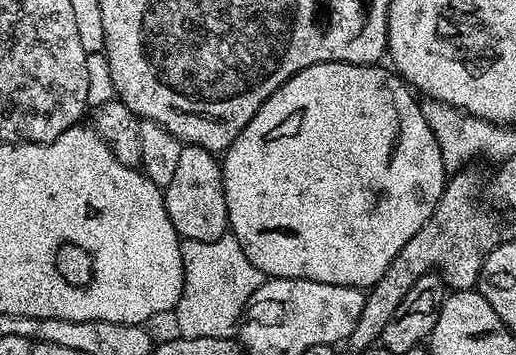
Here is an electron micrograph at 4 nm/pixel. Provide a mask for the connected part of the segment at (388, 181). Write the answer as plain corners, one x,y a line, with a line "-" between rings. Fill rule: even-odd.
325,62
293,74
293,78
286,80
262,104
257,114
249,118
245,130
241,130
241,134
237,134
227,151
222,153
223,189
230,235
237,238
241,250
245,250
245,258
249,258
249,262
253,262
253,266
257,266
257,270
262,272
264,277
301,278
366,290
379,281
381,274
385,274
389,262
397,258
401,246
405,246
405,242
409,242
409,238
413,238
413,234
417,234
417,230
421,230
421,226
429,222
449,174
441,162
437,138
433,138
433,130
429,130
429,122
425,122
425,114
421,114
416,93
402,76
390,67
383,67

